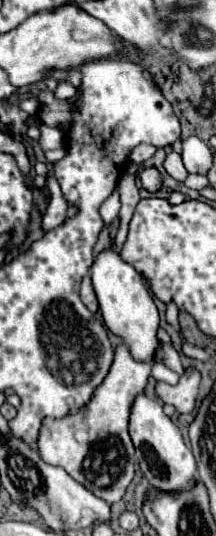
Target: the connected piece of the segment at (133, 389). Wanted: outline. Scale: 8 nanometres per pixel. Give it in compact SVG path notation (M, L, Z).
M120 345L114 355L114 363L110 367L108 377L104 383L94 391L92 401L78 411L76 415L64 419L50 419L42 421L40 439L38 439L38 453L40 457L56 467L62 467L72 479L84 485L96 497L112 503L118 503L132 477L134 477L134 445L128 435L128 415L132 399L144 391L152 365L138 363L132 359L130 351Z

